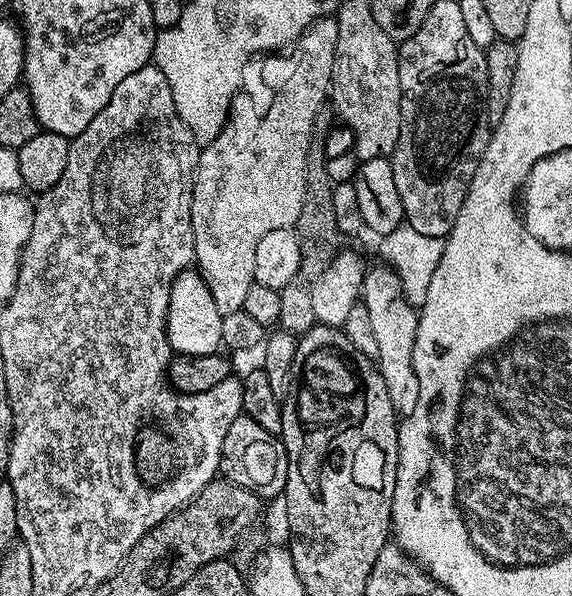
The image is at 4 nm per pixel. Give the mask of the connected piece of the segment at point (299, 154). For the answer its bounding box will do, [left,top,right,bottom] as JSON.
[191,17,339,316]

